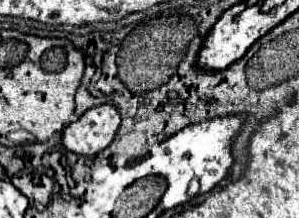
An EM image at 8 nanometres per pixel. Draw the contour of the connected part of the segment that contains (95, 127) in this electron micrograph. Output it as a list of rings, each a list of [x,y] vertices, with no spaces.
[[[99,105],[85,111],[77,121],[73,121],[63,131],[61,143],[67,151],[89,157],[109,147],[119,125],[119,111],[113,105]]]

